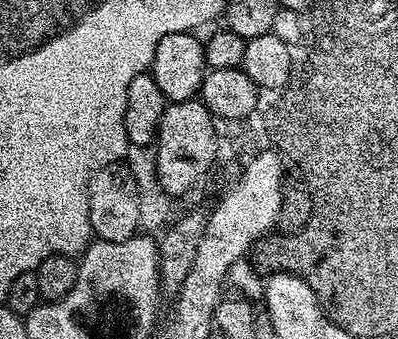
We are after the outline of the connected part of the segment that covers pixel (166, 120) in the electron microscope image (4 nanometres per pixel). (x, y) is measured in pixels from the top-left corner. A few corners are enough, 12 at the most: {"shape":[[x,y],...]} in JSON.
{"shape":[[203,103],[166,104],[155,170],[185,189],[213,153]]}

